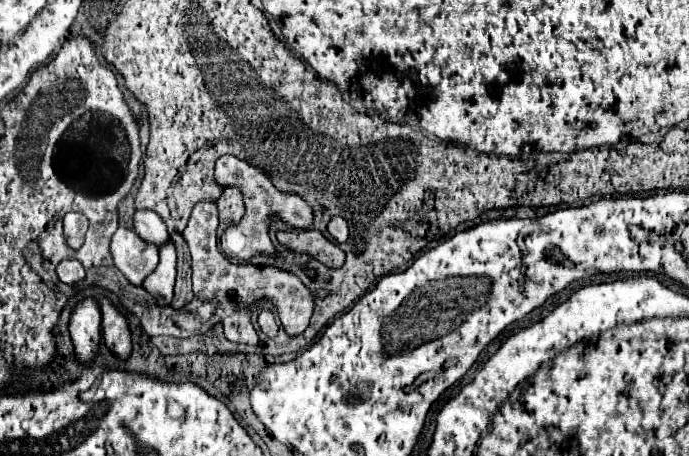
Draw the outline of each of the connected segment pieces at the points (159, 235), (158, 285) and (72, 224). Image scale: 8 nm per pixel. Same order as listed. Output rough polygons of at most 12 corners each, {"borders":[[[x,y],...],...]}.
{"borders":[[[137,210],[133,216],[143,240],[163,246],[169,240],[159,214]],[[175,244],[161,248],[161,260],[143,286],[159,302],[169,304],[175,286]],[[77,212],[63,218],[65,238],[79,248],[88,230],[87,218]]]}

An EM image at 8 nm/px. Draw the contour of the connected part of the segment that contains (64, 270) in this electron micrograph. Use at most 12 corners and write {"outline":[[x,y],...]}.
{"outline":[[61,260],[57,266],[61,282],[73,284],[83,278],[81,262]]}

